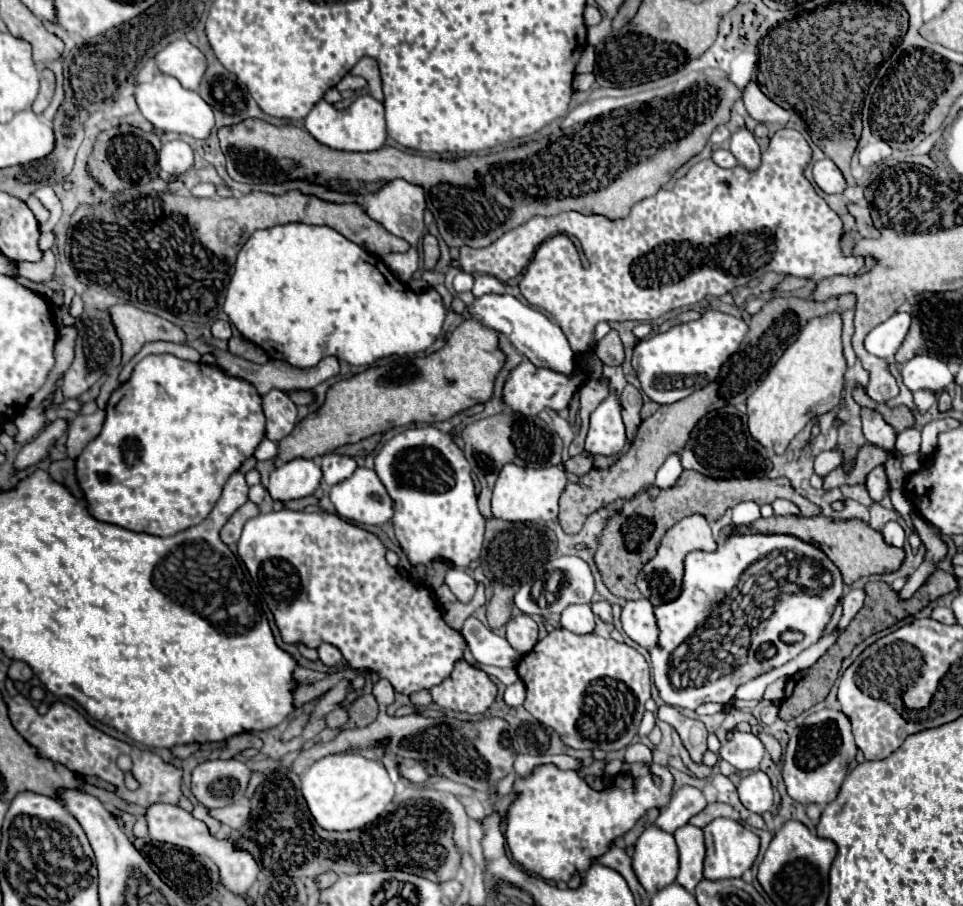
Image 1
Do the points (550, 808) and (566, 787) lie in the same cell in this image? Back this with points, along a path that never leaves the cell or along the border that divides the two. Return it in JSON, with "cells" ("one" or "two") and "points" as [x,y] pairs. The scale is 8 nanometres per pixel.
{"cells":"one","points":[[563,800]]}

